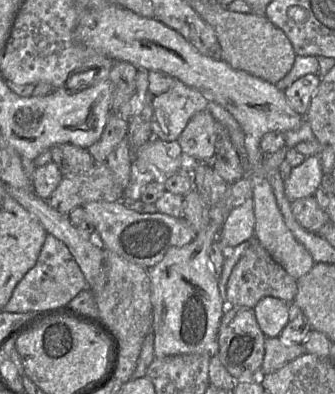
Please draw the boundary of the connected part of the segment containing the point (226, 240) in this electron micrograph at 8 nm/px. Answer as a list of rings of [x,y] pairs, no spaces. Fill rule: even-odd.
[[[251,197],[231,210],[220,230],[219,239],[223,245],[225,257],[226,250],[231,250],[254,236],[255,215]]]

